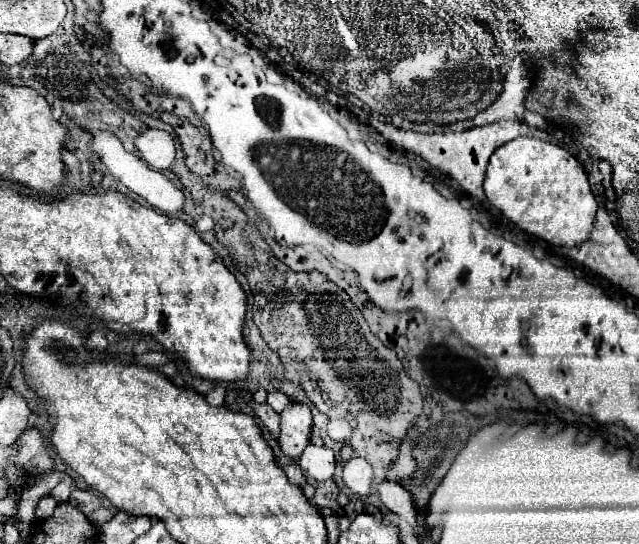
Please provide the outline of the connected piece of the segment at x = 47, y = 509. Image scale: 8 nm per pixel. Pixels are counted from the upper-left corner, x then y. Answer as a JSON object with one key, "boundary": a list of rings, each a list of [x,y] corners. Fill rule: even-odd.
{"boundary":[[[49,495],[49,497],[43,497],[43,499],[39,501],[39,505],[37,505],[37,517],[39,517],[39,519],[47,519],[49,515],[53,515],[55,507],[57,507],[57,501],[55,501],[51,495]]]}

